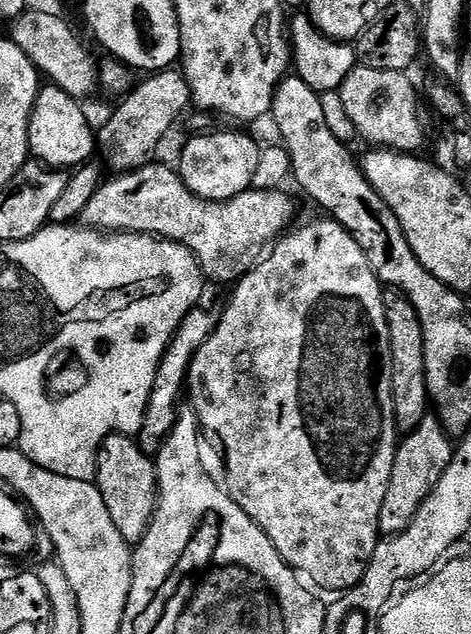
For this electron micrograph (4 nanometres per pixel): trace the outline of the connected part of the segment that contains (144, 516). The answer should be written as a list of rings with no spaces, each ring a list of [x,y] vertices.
[[[107,436],[96,453],[96,479],[94,481],[110,510],[110,519],[118,526],[118,534],[129,546],[139,544],[156,513],[156,461],[140,449],[130,436]]]

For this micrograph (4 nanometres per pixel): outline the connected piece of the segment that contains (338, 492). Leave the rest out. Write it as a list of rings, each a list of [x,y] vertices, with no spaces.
[[[323,219],[312,220],[301,228],[293,227],[285,232],[271,245],[270,251],[256,267],[236,281],[228,305],[220,312],[220,321],[214,334],[210,334],[208,341],[194,354],[188,371],[186,392],[189,397],[192,395],[190,404],[196,409],[203,439],[207,443],[209,440],[224,455],[225,476],[224,480],[222,476],[222,484],[228,497],[268,535],[280,559],[285,560],[289,567],[301,573],[306,572],[318,587],[336,592],[332,594],[343,594],[360,585],[381,539],[378,514],[382,511],[386,486],[390,486],[390,474],[394,470],[398,429],[390,386],[390,330],[386,326],[380,279],[374,270],[370,270],[366,254],[362,254],[352,235],[336,220]]]

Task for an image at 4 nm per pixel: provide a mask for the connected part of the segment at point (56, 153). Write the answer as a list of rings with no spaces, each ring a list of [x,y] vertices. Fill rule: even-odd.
[[[55,86],[41,87],[34,102],[28,127],[28,151],[41,164],[61,170],[75,170],[93,159],[98,148],[98,136],[88,125],[81,101],[75,100],[66,90]],[[93,152],[93,156],[92,156]]]

